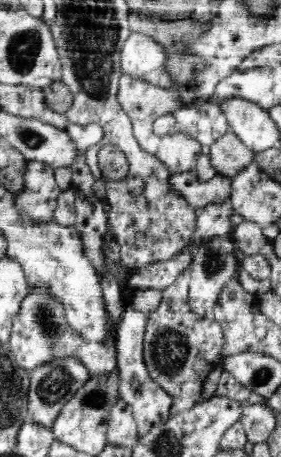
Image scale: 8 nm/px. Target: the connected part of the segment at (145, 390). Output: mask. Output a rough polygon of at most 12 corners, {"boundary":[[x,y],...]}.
{"boundary":[[128,305],[114,347],[119,398],[139,434],[168,421],[175,397],[144,361],[146,315]]}

